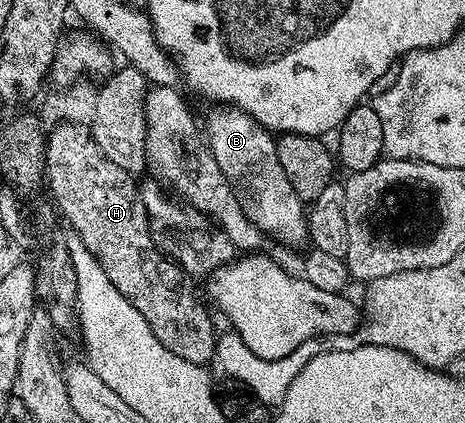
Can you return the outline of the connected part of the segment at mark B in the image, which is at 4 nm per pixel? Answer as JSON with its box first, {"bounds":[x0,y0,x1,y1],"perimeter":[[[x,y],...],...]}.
{"bounds":[205,108,308,246],"perimeter":[[[219,108],[205,126],[205,138],[209,152],[224,168],[231,166],[230,173],[242,184],[250,184],[257,193],[256,207],[249,211],[251,221],[263,231],[264,235],[276,238],[287,246],[299,246],[308,241],[308,211],[304,199],[289,184],[281,160],[277,160],[276,135],[266,130],[257,120],[250,118],[243,110]]]}

